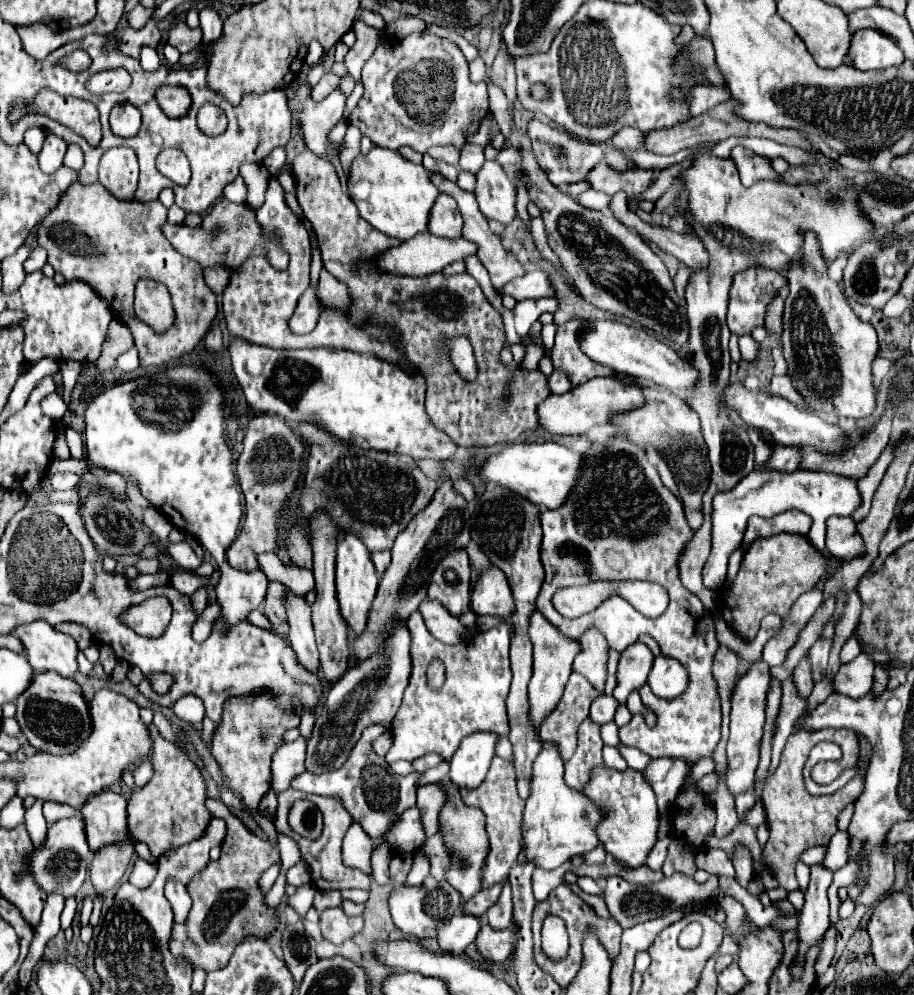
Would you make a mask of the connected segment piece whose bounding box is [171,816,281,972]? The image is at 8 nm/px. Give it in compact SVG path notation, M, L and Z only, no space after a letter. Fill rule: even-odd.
M237 816L227 818L227 830L229 832L221 844L221 858L217 862L209 862L201 878L187 886L189 896L193 898L193 908L185 924L173 926L171 936L171 952L175 956L183 954L187 962L201 966L207 972L223 968L235 946L245 936L253 934L267 938L277 924L275 910L263 902L263 892L257 886L257 878L271 864L281 862L279 852L271 842L261 840L251 830L247 830Z

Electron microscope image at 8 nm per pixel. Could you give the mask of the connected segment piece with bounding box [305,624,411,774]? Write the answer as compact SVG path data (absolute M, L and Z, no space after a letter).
M403 624L403 628L399 628L399 632L395 632L395 636L391 636L391 644L381 644L379 650L373 652L369 658L357 660L347 670L347 674L339 682L333 684L333 688L327 694L327 704L323 698L323 704L315 712L315 726L313 726L313 732L311 732L309 742L307 742L305 768L309 772L315 772L315 774L341 768L343 762L347 760L349 750L353 748L355 740L359 740L363 728L367 728L371 724L391 724L395 712L401 706L409 676L411 676L411 634L409 634L409 628Z

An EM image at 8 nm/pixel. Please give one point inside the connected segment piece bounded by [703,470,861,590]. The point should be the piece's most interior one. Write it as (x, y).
(763, 493)

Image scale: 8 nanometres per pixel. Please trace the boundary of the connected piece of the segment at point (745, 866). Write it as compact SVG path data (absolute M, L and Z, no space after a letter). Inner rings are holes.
M737 846L735 848L735 854L733 854L733 866L737 870L737 882L741 886L747 886L751 880L753 880L753 856L749 854L747 848L743 846Z

